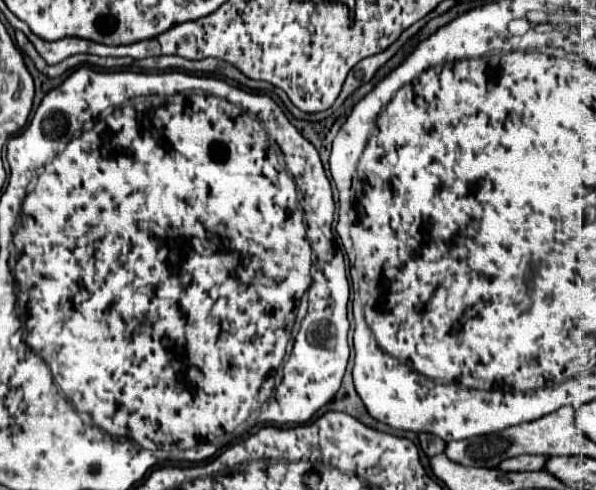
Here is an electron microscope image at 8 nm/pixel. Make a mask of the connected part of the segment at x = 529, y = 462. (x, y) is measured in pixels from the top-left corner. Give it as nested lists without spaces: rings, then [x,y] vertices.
[[[520,455],[520,457],[510,457],[506,461],[502,461],[498,465],[500,471],[512,473],[512,471],[540,471],[542,463],[546,459],[542,459],[542,455]]]

